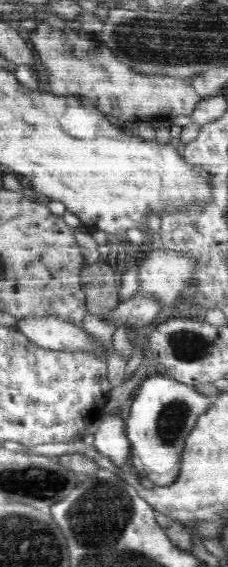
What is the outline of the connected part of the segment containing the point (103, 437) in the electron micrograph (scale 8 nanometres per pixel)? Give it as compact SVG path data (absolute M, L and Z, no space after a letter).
M119 414L107 416L105 422L100 424L94 434L94 446L117 467L127 470L126 462L131 459L131 447L129 439L126 438L125 422Z

